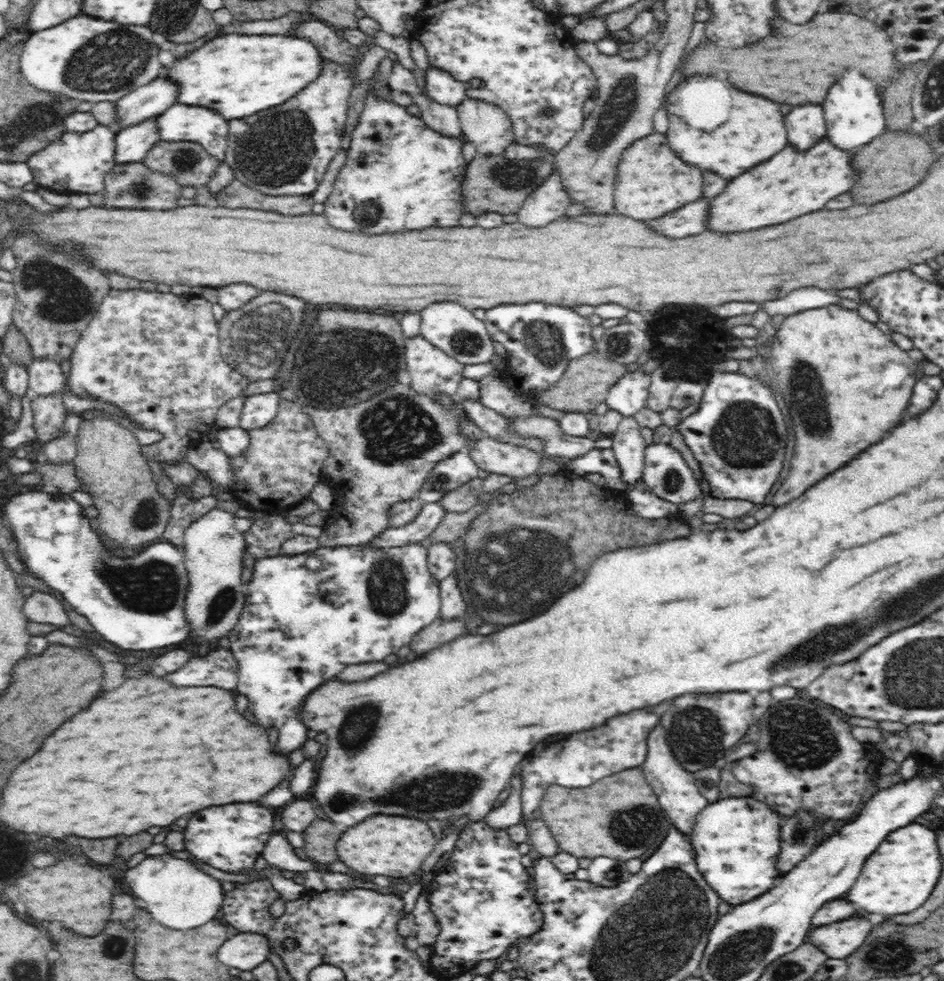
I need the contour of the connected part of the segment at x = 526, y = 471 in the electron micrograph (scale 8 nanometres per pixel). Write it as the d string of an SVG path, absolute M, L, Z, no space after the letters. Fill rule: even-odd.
M490 437L476 441L474 448L466 451L480 469L512 479L534 475L543 457L523 446L498 442Z

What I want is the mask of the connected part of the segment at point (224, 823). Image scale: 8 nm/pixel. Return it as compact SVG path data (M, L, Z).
M224 804L224 806L212 806L206 810L196 812L186 830L186 850L190 850L198 860L224 870L224 872L236 872L242 868L254 868L256 858L264 850L268 838L274 832L274 814L256 804Z

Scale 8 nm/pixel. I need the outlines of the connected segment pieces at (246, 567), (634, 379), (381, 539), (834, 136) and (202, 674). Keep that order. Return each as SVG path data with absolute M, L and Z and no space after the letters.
M271 513L264 518L256 520L246 531L246 550L242 554L242 580L245 583L252 578L252 570L256 560L263 557L272 557L280 555L280 548L283 542L298 535L310 535L319 538L322 535L322 527L311 527L296 522L290 524L286 520L286 515L280 513Z
M642 370L626 372L607 392L605 403L624 417L634 417L647 407L650 376Z
M439 502L422 503L420 512L414 522L408 522L400 528L391 527L376 536L367 546L394 547L406 546L421 543L428 535L432 534L447 511L442 508Z
M852 70L844 74L828 92L828 98L824 100L824 116L828 124L826 137L834 146L840 146L842 150L850 150L856 146L868 144L872 138L880 136L886 128L885 117L882 114L882 102L876 94L872 82L858 74L858 70Z
M212 649L204 658L190 660L184 668L174 674L166 674L164 678L176 688L184 686L216 686L224 690L236 688L236 672L238 665L231 649Z

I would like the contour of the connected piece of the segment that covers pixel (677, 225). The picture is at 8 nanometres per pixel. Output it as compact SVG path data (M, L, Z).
M698 200L666 214L664 218L658 218L656 222L648 222L648 226L652 226L652 230L660 230L660 234L668 238L686 238L706 230L706 216L708 200Z

